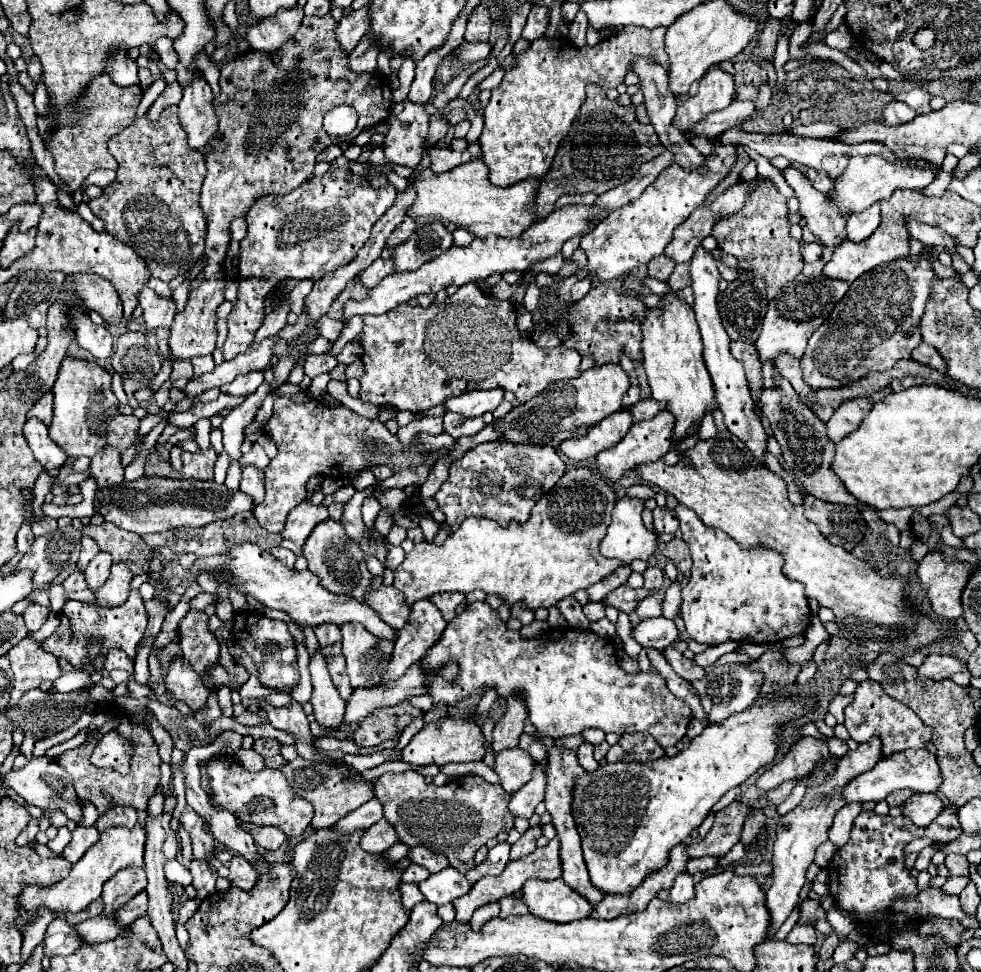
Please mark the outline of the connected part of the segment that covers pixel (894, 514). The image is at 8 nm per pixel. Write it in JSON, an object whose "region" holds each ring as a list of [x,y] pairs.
{"region":[[[910,507],[902,509],[876,510],[876,514],[878,514],[880,519],[886,523],[896,525],[900,531],[909,529],[912,513],[913,508]]]}

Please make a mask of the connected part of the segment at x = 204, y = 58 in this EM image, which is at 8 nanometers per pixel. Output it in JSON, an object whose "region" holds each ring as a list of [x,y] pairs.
{"region":[[[203,51],[199,54],[197,58],[197,68],[204,74],[204,78],[210,85],[214,96],[218,96],[220,94],[220,85],[219,85],[219,78],[220,78],[220,71],[219,68],[216,67],[209,56]]]}

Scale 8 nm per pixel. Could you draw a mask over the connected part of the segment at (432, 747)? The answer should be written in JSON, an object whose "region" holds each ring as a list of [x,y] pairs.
{"region":[[[446,716],[446,718],[432,720],[410,740],[410,744],[402,752],[402,760],[418,764],[418,766],[432,764],[432,762],[436,762],[436,764],[472,762],[472,760],[482,760],[486,750],[488,750],[488,742],[486,742],[486,738],[474,718],[462,720],[462,718]]]}

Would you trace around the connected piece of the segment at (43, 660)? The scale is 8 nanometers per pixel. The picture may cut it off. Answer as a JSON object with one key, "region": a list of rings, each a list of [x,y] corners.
{"region":[[[26,636],[20,640],[10,652],[8,658],[12,662],[14,670],[14,690],[10,698],[10,708],[18,706],[24,692],[38,688],[42,680],[56,680],[60,676],[60,668],[56,662],[56,656],[50,656],[50,652],[42,650],[40,642]]]}

